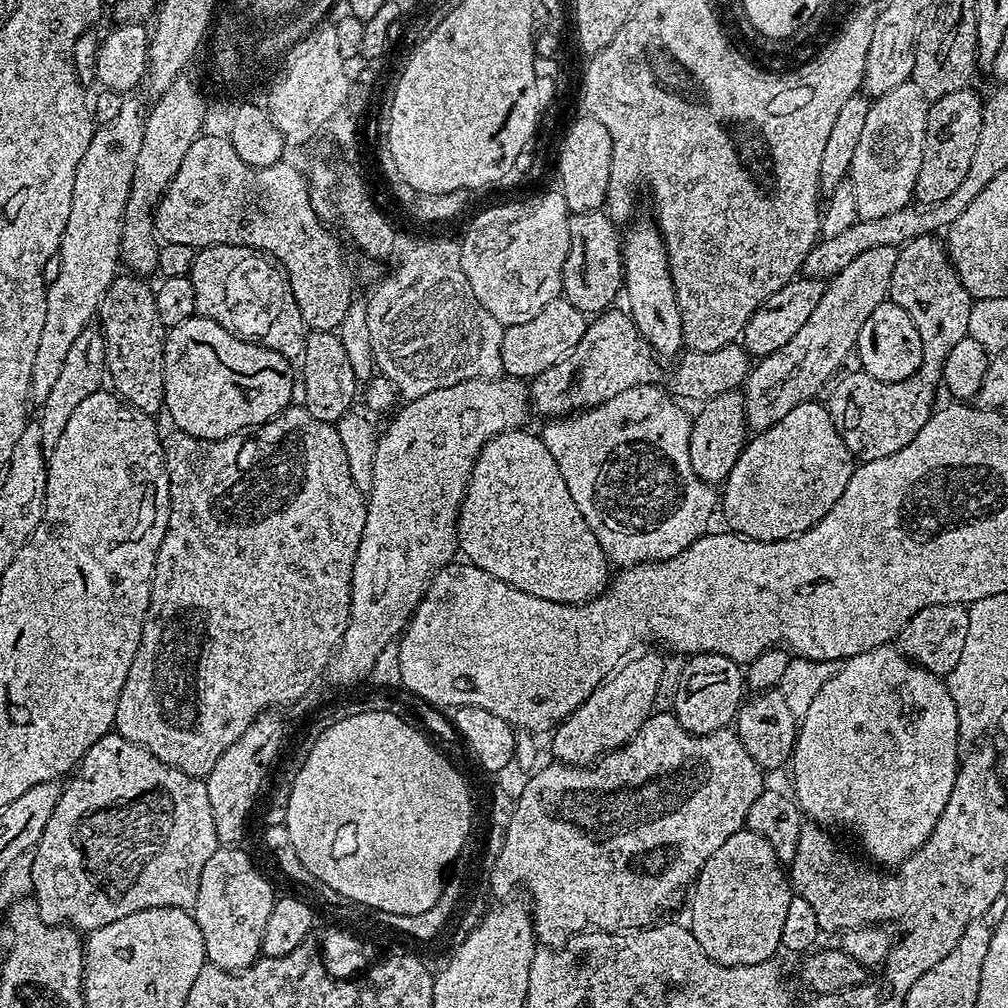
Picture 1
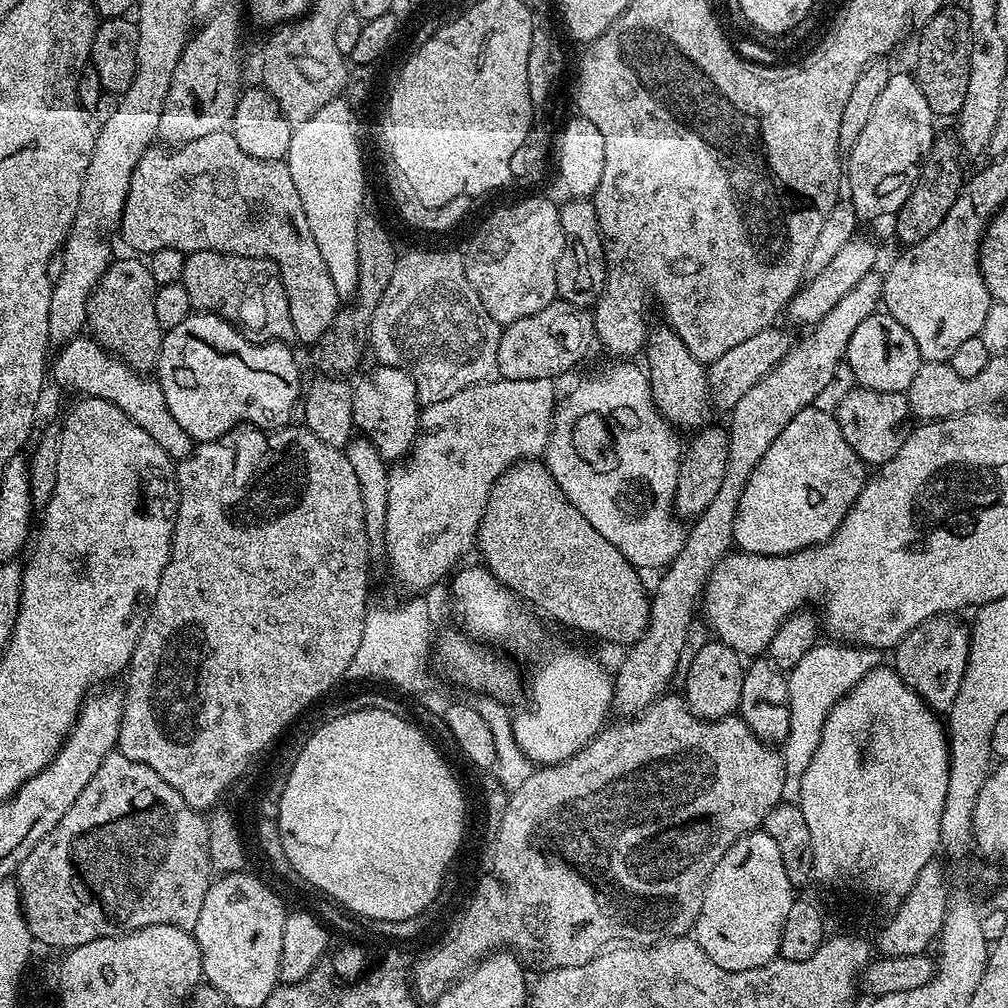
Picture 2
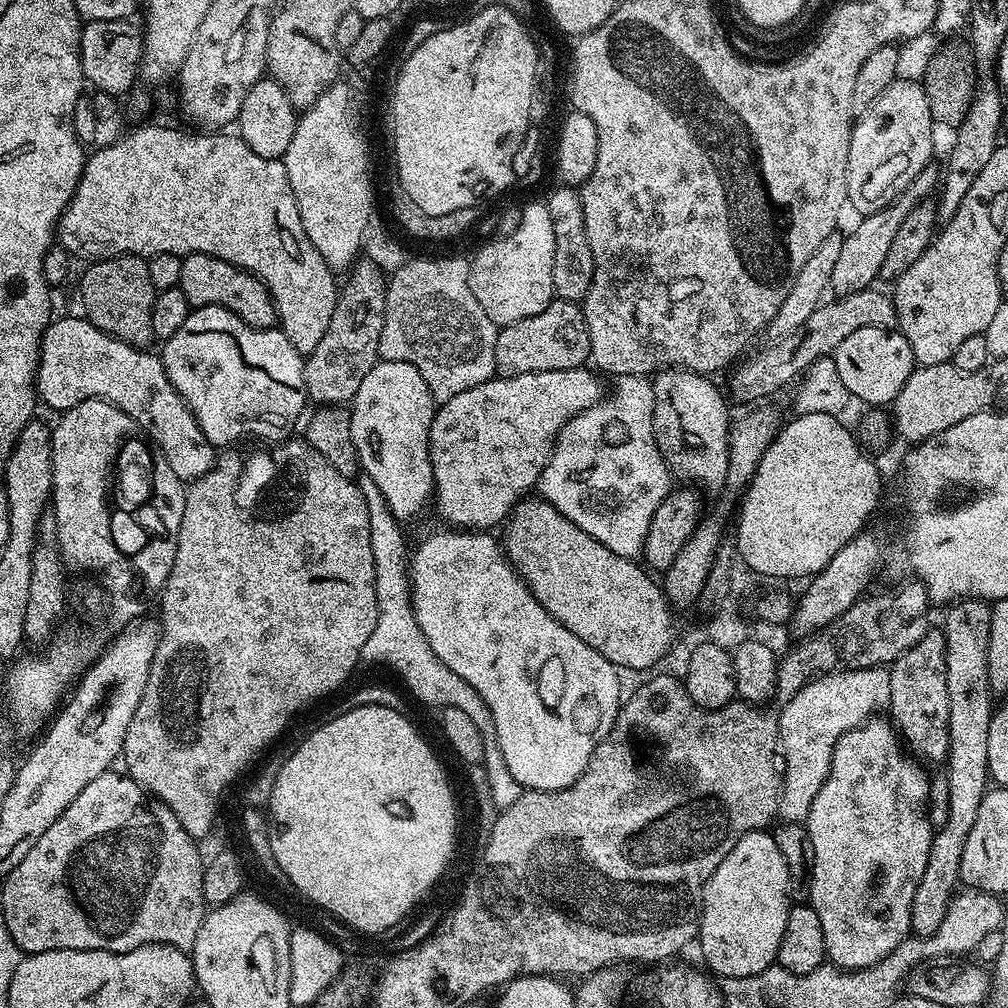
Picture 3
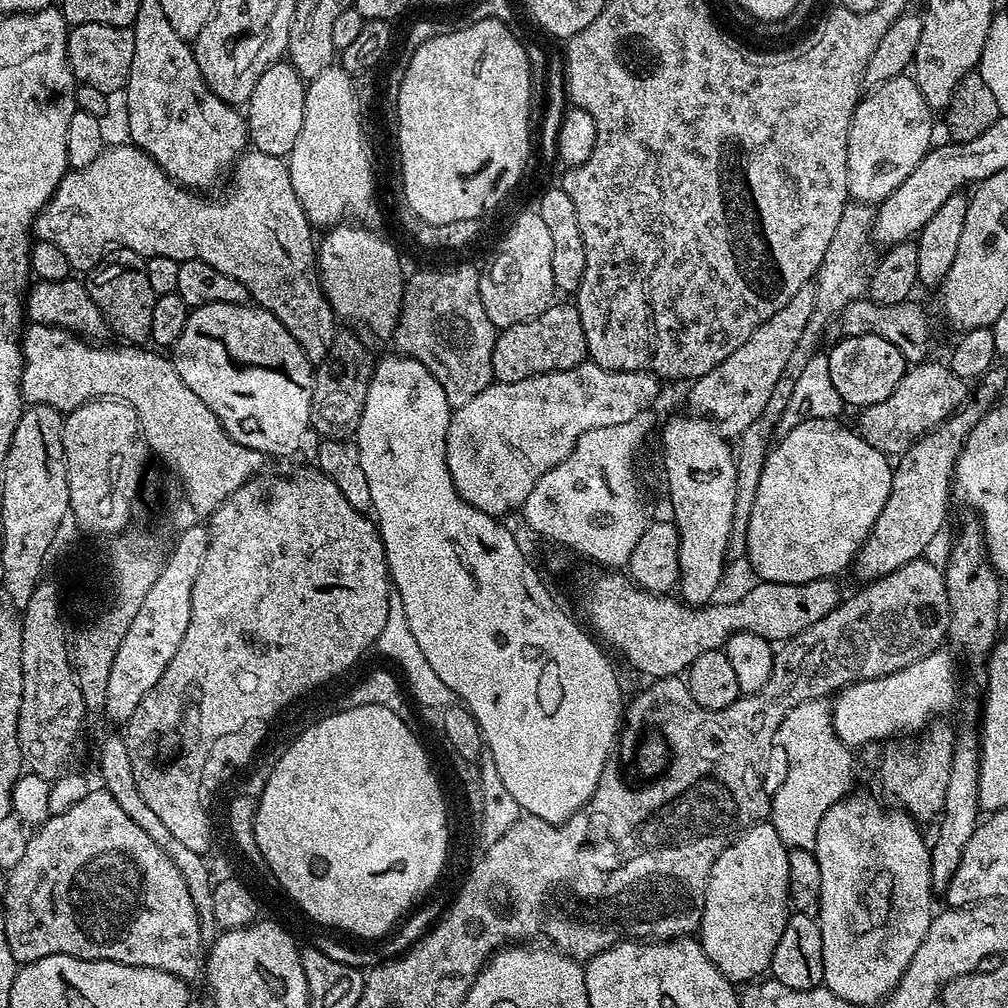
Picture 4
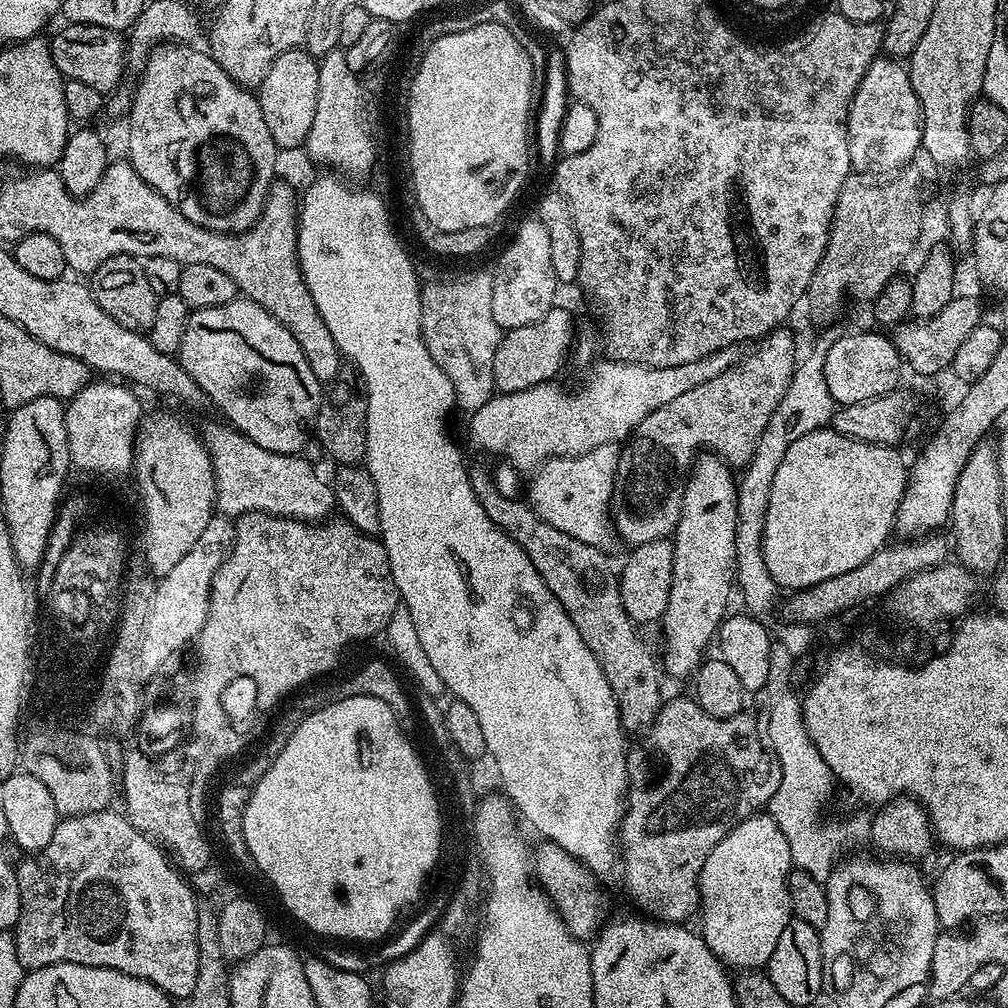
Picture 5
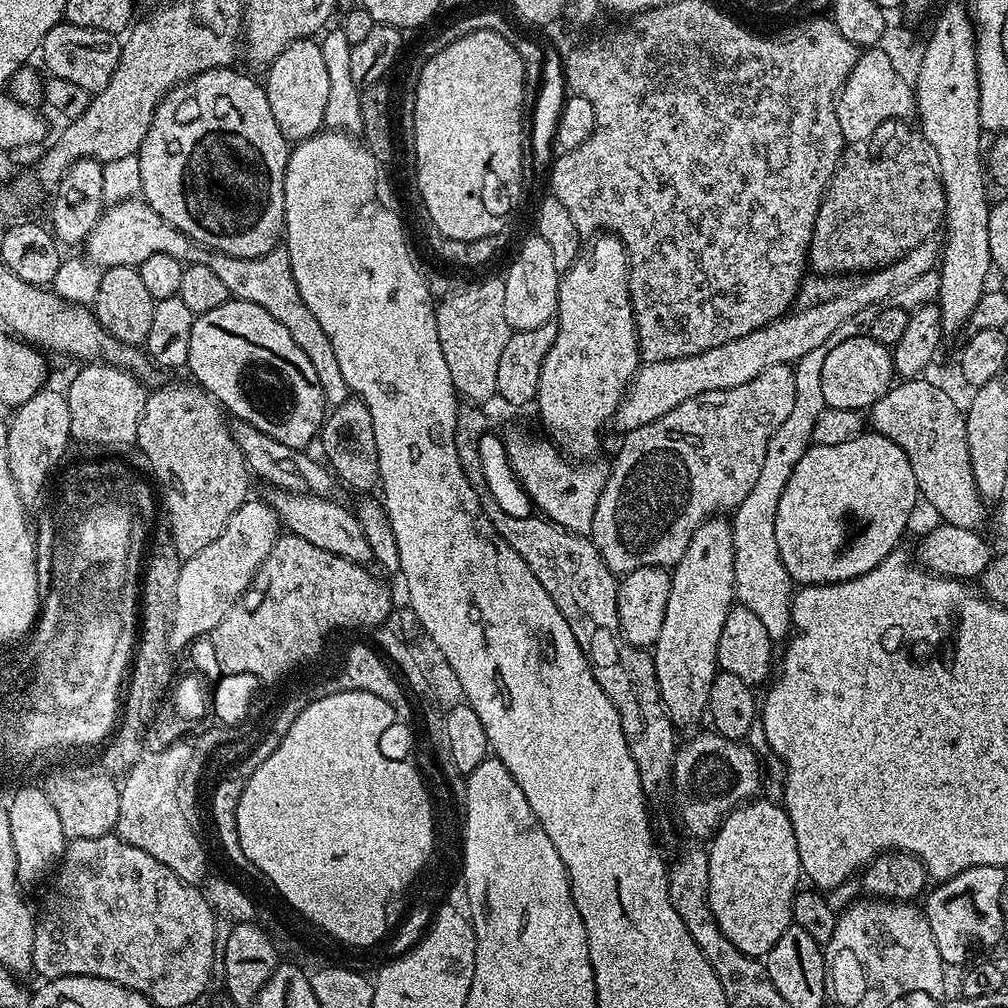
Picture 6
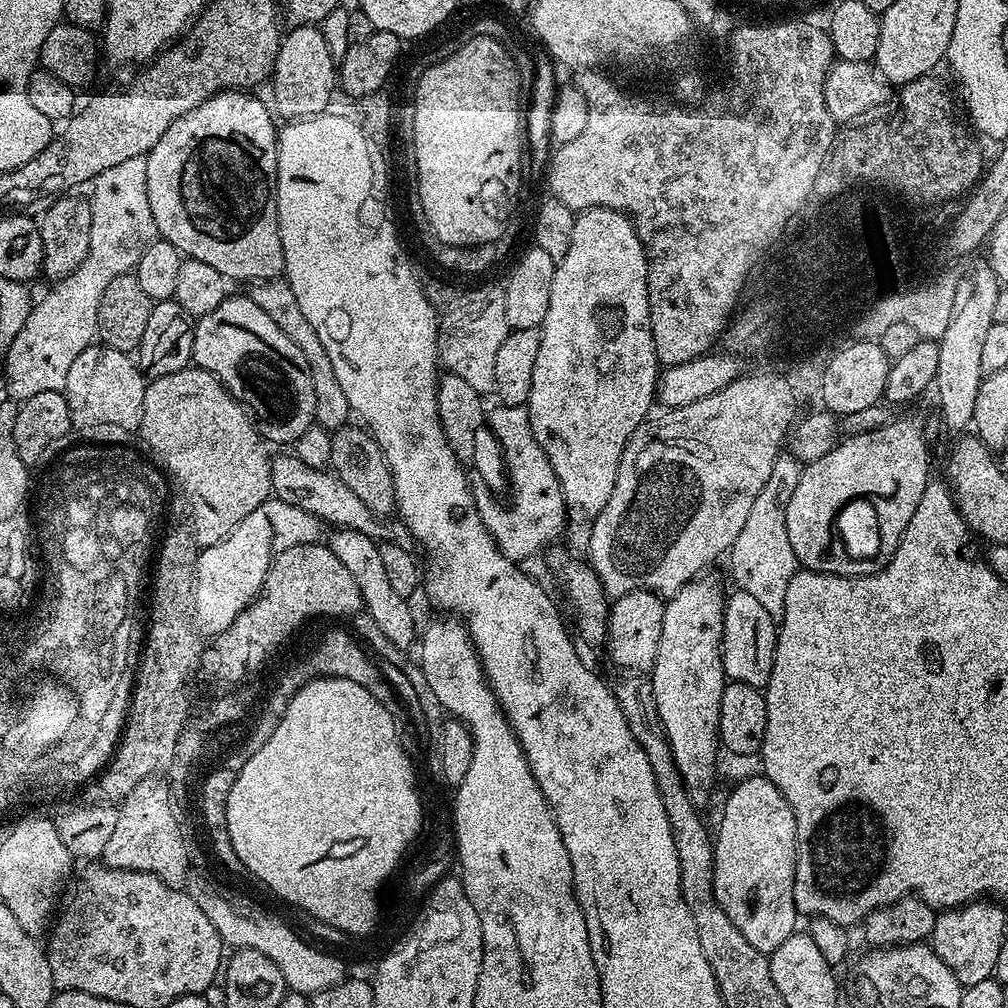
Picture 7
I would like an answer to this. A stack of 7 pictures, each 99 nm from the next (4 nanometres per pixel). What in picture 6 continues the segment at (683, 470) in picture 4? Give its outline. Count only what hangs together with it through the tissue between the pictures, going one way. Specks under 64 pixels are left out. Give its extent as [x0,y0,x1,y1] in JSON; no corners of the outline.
[654,518,736,730]

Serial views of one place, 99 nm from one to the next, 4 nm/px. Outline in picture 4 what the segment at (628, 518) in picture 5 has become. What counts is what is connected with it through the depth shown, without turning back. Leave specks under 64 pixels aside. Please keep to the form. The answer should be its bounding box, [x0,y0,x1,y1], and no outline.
[688,286,815,438]

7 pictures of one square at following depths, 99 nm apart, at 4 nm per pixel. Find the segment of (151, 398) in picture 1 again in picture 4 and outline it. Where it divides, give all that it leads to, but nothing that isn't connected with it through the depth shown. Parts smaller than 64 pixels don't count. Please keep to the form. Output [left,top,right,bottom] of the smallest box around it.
[86,250,157,346]

